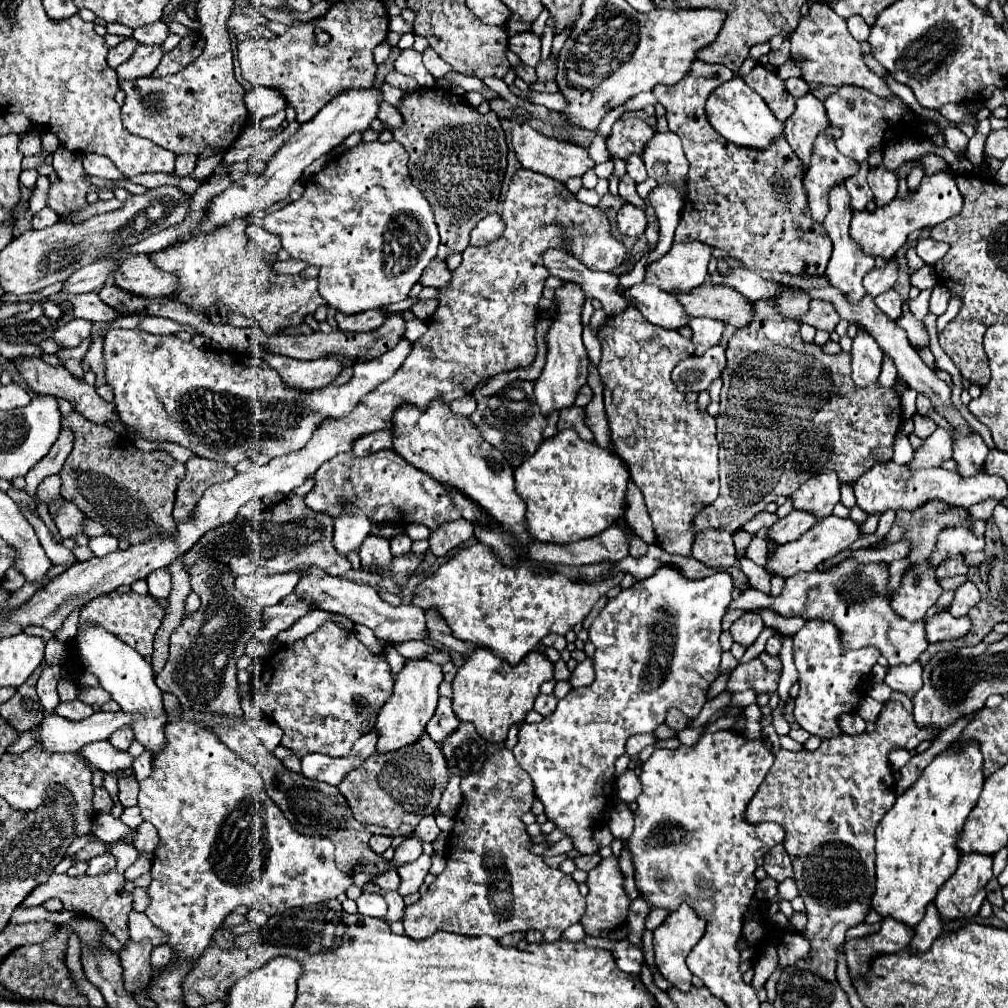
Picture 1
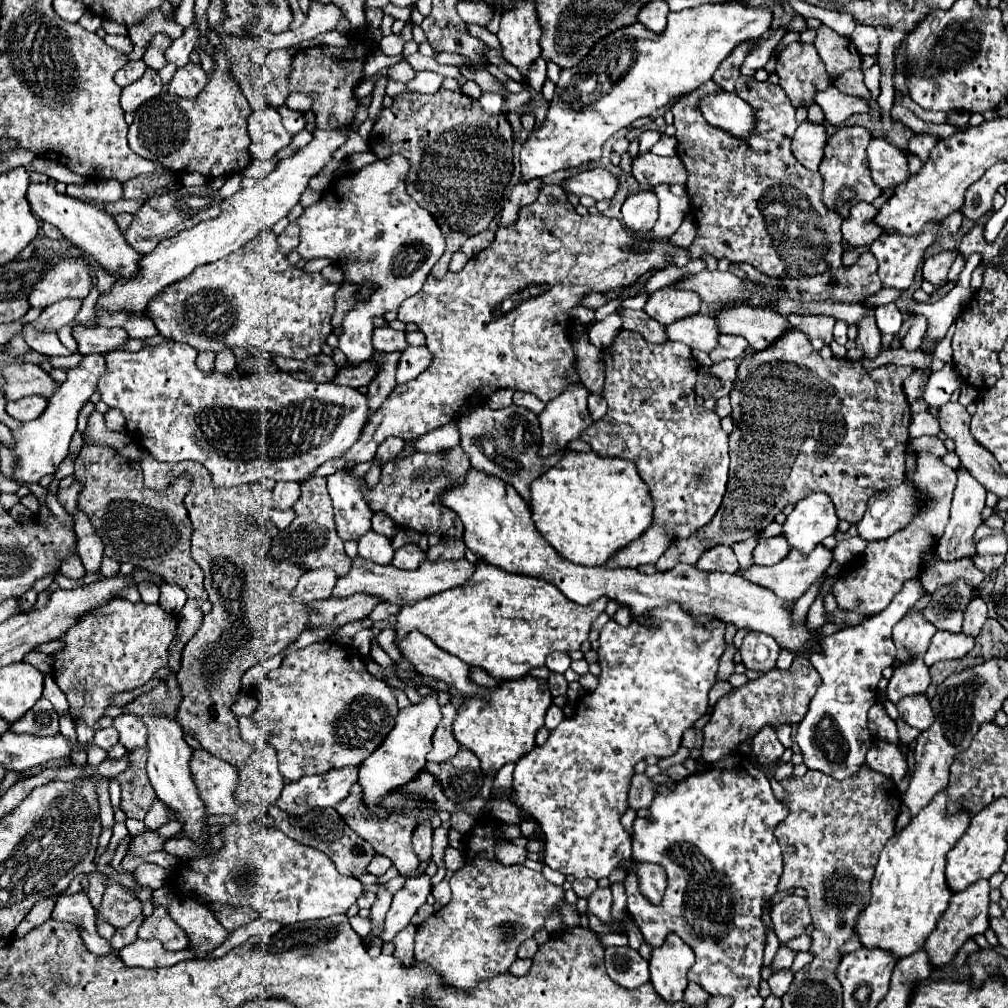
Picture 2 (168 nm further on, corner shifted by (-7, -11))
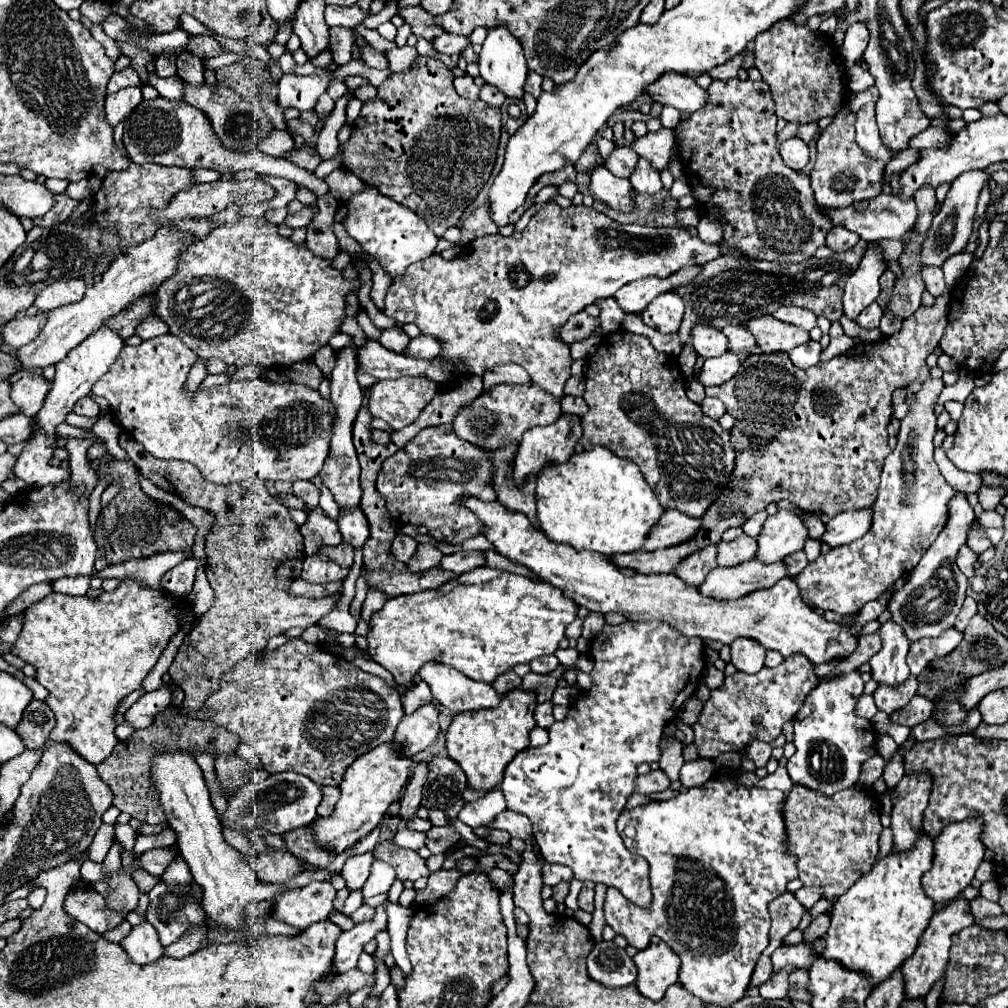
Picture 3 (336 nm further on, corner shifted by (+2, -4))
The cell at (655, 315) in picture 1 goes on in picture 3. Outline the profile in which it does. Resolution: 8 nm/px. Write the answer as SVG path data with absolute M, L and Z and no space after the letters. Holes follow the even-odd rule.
M695 326L691 332L691 340L693 340L693 348L697 350L697 354L701 358L715 358L725 354L727 348L727 336L711 326Z

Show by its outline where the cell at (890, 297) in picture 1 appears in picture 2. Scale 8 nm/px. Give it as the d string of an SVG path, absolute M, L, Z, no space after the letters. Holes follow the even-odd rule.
M888 303L888 305L882 305L882 307L876 307L874 309L874 315L876 315L876 323L878 323L878 329L882 333L890 333L890 335L896 335L904 323L904 317L900 313L900 309L894 305L894 303Z

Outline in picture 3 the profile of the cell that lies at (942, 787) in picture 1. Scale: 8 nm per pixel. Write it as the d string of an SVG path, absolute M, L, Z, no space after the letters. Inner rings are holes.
M921 834L915 848L901 854L889 854L877 862L871 872L861 876L833 906L831 926L827 930L821 958L837 960L853 972L861 972L869 984L885 982L917 948L925 932L935 902L921 888L923 874L931 868L933 840Z

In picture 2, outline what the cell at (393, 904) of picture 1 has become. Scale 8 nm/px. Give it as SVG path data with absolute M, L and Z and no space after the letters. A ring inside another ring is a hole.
M410 923L392 939L396 945L394 955L396 959L400 959L400 963L410 965L410 961L414 961L414 933L416 933L416 927Z

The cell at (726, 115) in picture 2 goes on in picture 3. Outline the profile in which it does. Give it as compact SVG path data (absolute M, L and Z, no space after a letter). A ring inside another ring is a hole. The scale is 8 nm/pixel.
M665 72L665 76L661 76L661 80L657 80L657 84L653 84L647 94L657 104L671 104L677 110L689 112L703 108L707 102L707 92L699 88L693 78L673 76L673 72Z

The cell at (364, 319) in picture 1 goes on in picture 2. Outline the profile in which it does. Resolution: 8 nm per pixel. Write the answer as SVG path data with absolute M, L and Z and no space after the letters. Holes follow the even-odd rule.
M376 327L372 345L376 351L404 351L408 347L404 331L396 331L392 327Z

